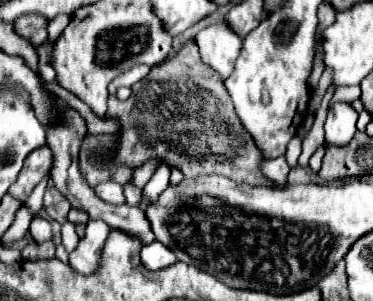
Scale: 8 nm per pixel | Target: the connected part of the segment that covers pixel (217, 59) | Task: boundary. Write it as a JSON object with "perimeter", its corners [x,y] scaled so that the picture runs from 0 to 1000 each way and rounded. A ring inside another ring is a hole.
{"perimeter":[[[576,76],[528,116],[539,203],[576,229],[592,262],[609,262],[625,236],[630,196],[646,163],[646,123],[619,103],[609,76]]]}

